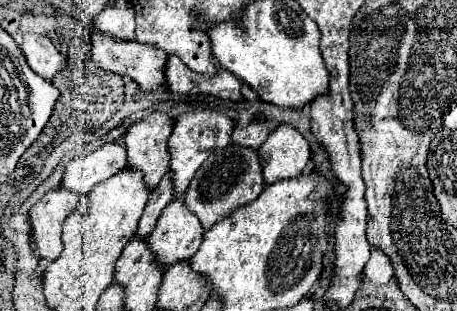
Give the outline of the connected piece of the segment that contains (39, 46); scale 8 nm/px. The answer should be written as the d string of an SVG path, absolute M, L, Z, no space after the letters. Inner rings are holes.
M23 33L21 35L21 49L25 53L27 63L31 69L41 75L43 79L53 79L57 71L65 67L65 57L55 49L49 37L37 33Z

